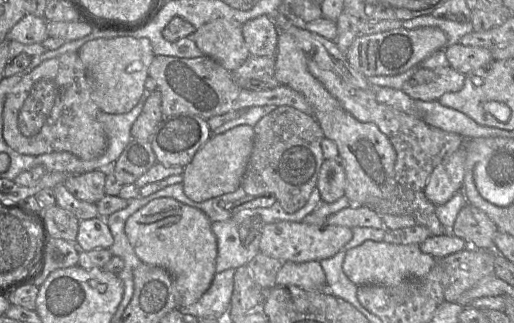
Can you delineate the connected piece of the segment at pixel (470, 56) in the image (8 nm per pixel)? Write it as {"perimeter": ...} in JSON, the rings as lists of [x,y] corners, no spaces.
{"perimeter":[[[460,42],[447,46],[444,51],[450,67],[465,75],[494,61],[488,49],[464,46]]]}

